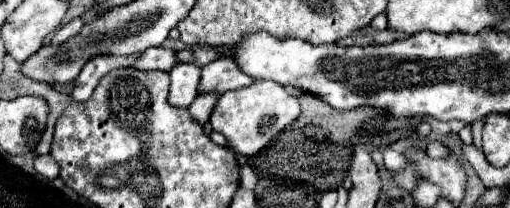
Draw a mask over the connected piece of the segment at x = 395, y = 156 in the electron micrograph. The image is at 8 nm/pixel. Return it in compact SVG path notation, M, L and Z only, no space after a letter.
M391 148L383 151L383 159L385 159L385 167L387 167L387 169L397 169L397 167L401 167L401 165L405 163L405 157L403 157L401 153L393 151Z

